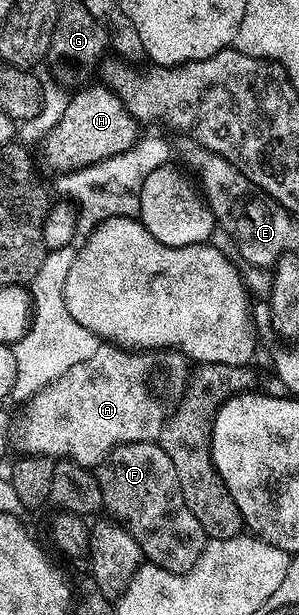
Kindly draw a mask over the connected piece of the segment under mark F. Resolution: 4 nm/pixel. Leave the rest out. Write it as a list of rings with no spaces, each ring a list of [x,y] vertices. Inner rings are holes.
[[[136,442],[117,446],[101,463],[96,476],[103,492],[102,507],[106,511],[109,509],[113,513],[110,515],[129,531],[129,535],[139,544],[142,555],[152,565],[172,574],[186,574],[197,563],[207,539],[199,520],[195,520],[191,508],[187,508],[187,500],[183,500],[183,488],[179,488],[179,475],[175,473],[175,464],[171,464],[171,456],[163,452],[160,444]]]

